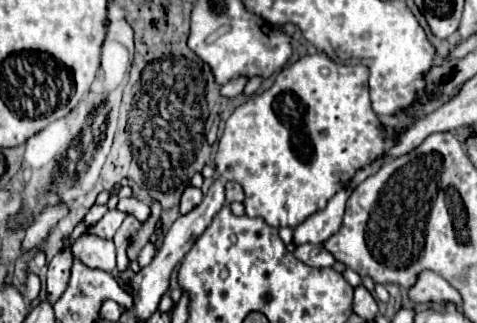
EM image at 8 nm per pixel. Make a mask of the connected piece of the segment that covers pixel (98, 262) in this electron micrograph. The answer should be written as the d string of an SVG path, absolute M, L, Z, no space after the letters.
M82 235L72 245L74 257L84 261L88 267L112 271L116 267L116 249L112 241L100 239L96 235Z

